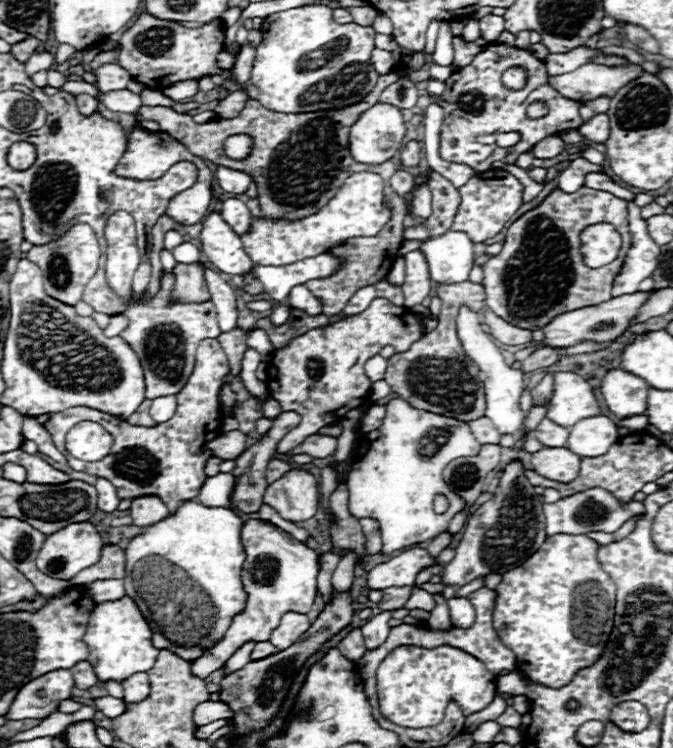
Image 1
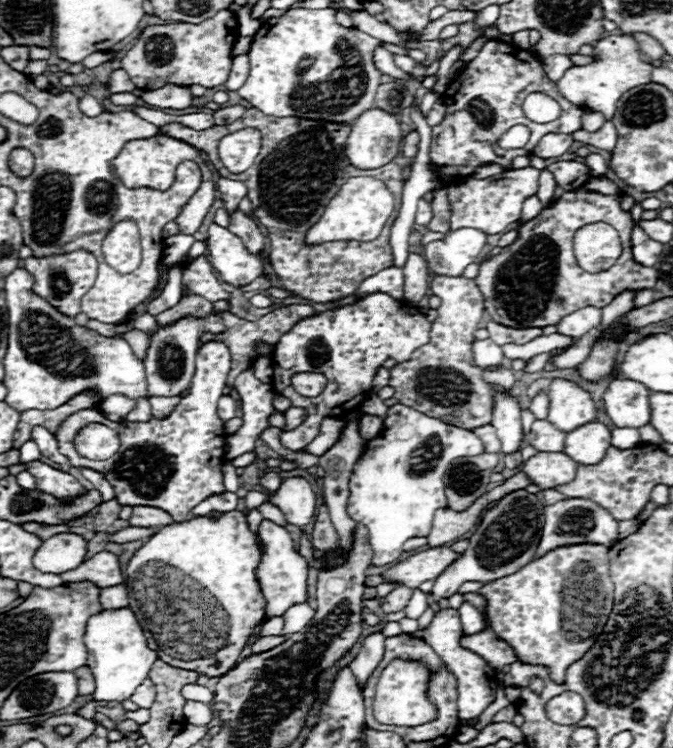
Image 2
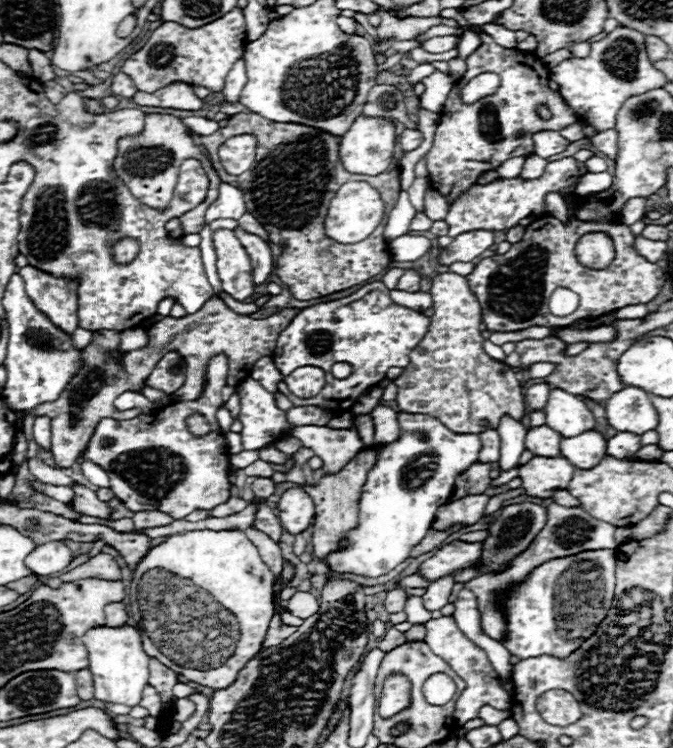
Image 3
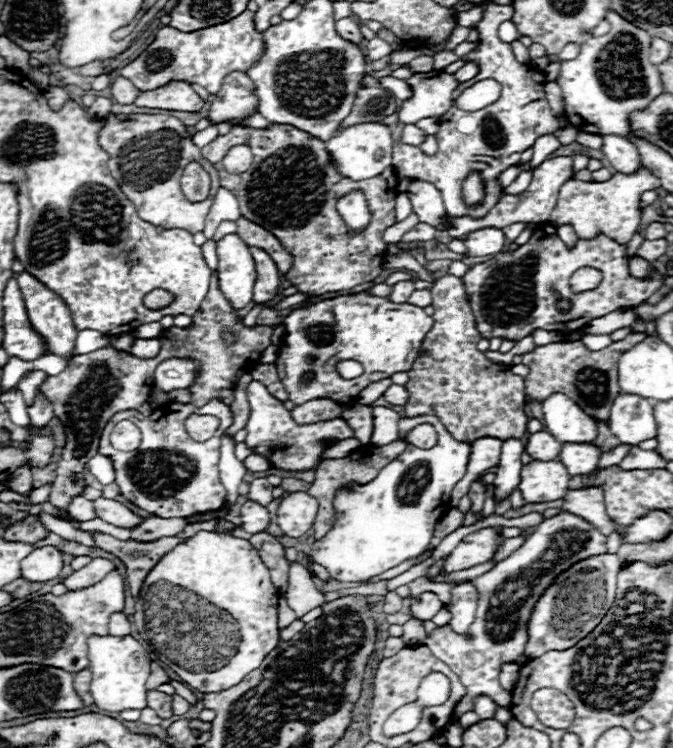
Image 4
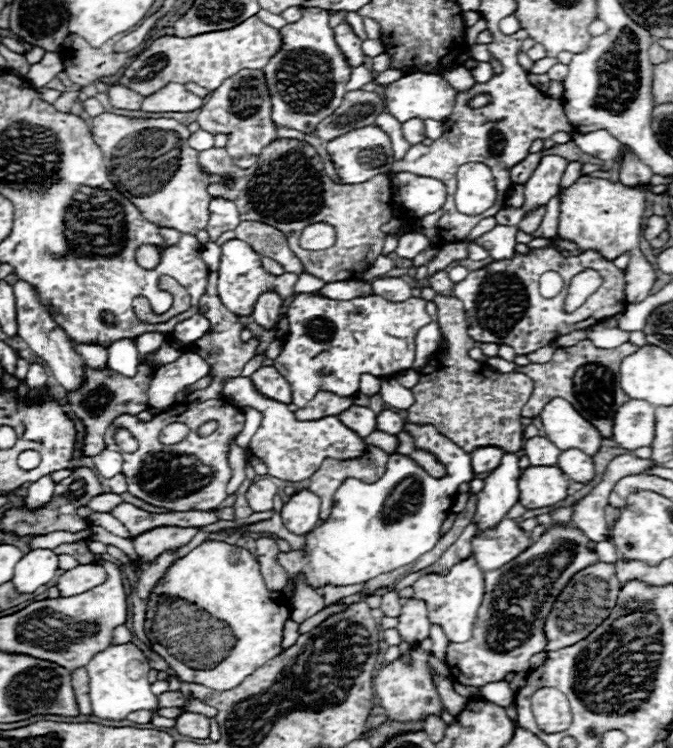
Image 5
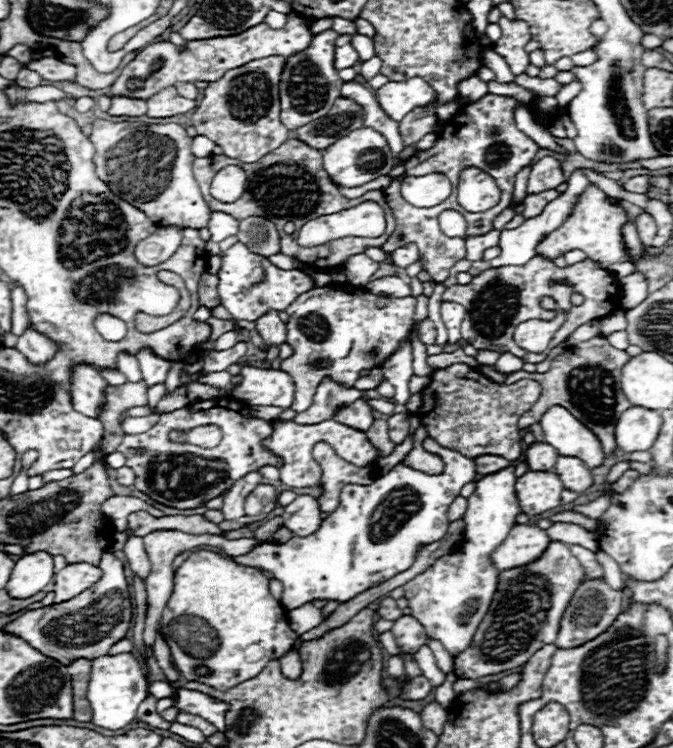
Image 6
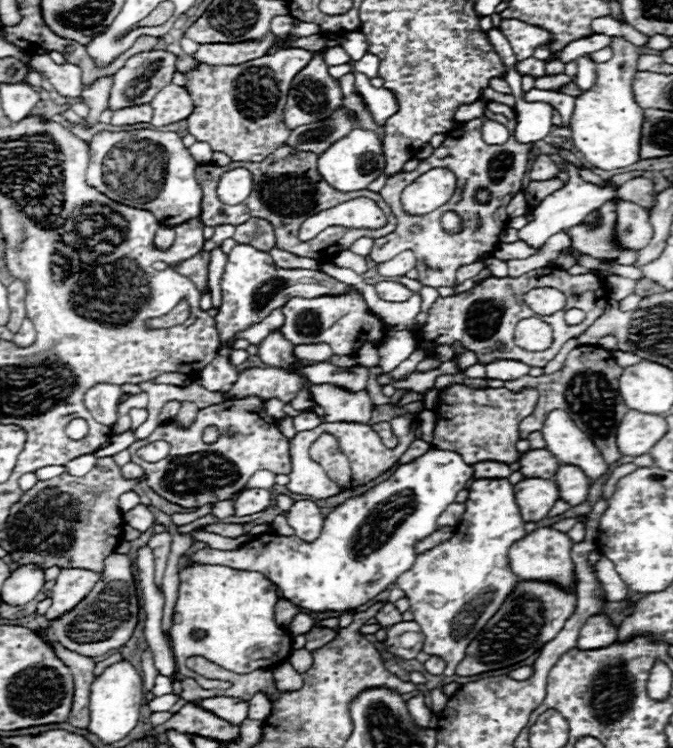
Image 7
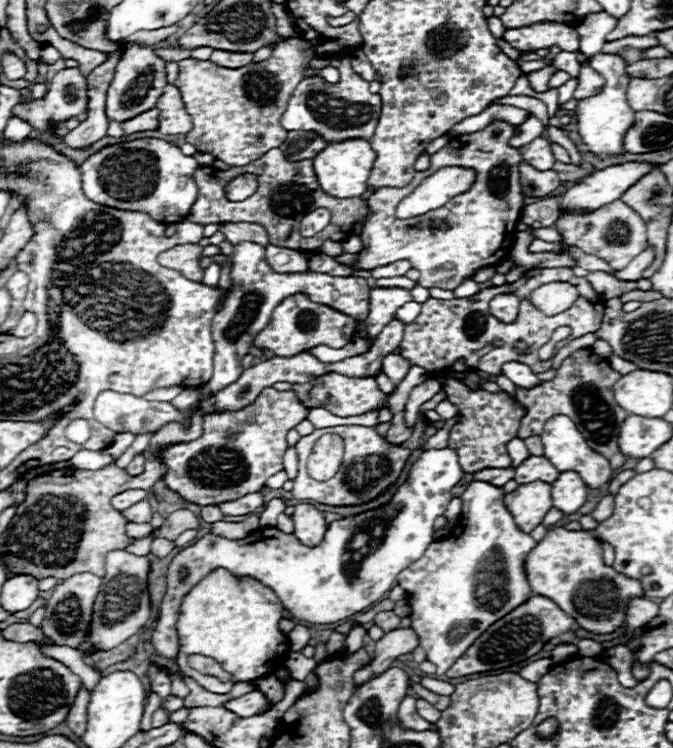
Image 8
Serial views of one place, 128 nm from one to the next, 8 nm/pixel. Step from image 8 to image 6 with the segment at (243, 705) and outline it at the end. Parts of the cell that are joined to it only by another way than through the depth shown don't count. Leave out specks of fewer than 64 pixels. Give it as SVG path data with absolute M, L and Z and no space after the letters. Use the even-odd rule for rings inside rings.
M180 688L174 706L178 710L184 710L184 712L190 712L190 714L202 716L204 720L210 720L210 724L214 724L220 732L226 732L228 704L224 704L222 700L214 700L214 698L206 696L206 694L190 692L190 690Z

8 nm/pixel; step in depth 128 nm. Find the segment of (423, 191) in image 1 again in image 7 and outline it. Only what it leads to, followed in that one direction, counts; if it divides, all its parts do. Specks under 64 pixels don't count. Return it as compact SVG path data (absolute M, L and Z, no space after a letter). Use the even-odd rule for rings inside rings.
M402 252L392 260L378 264L378 272L386 278L394 278L394 276L404 276L414 266L416 266L416 256L412 252Z

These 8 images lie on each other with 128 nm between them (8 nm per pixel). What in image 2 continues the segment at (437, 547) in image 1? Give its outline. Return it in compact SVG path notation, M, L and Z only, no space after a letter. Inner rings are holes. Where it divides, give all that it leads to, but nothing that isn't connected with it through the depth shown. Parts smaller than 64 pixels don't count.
M516 472L512 478L508 478L504 484L492 488L490 492L482 494L472 506L468 506L462 512L454 512L450 508L440 508L434 514L434 522L432 522L432 532L428 534L428 546L436 548L436 546L444 546L450 544L452 540L458 540L458 536L468 534L482 518L482 514L486 512L486 506L498 502L502 496L526 488L530 484L530 478L524 476L522 472Z

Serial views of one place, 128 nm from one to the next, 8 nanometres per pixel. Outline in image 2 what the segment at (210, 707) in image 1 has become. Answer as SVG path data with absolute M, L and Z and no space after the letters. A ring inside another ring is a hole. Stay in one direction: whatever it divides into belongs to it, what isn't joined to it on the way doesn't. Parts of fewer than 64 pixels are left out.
M186 700L186 704L184 704L184 718L186 718L188 724L206 726L214 718L214 712L210 710L208 704L194 702L194 700Z

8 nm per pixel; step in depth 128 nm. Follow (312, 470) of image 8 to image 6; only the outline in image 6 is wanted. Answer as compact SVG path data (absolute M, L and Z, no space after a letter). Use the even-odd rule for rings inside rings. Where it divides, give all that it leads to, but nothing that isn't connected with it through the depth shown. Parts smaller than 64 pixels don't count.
M318 442L312 450L314 460L322 466L324 472L324 494L318 498L322 512L332 512L340 504L340 492L344 484L370 484L378 478L378 472L374 472L372 466L358 468L340 458L330 444Z

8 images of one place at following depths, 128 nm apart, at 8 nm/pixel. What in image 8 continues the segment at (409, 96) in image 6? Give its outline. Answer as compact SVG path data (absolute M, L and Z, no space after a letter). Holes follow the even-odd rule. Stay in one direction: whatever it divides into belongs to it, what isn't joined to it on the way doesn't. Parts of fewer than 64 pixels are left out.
M335 56L331 58L330 65L340 72L340 81L335 84L326 84L324 80L318 80L318 78L304 78L292 92L286 112L280 118L282 128L286 128L288 132L292 130L316 132L326 142L342 142L350 138L368 140L378 126L378 116L382 108L380 96L368 92L368 82L362 80L352 70L349 57Z

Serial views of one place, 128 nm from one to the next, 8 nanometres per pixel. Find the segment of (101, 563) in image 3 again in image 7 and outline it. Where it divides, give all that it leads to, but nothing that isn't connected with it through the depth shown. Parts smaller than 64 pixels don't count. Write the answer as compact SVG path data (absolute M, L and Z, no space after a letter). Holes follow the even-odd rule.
M62 570L56 578L56 584L52 588L52 606L46 612L48 622L58 620L62 614L70 612L80 600L88 596L88 592L94 588L94 584L100 580L98 574L90 570Z

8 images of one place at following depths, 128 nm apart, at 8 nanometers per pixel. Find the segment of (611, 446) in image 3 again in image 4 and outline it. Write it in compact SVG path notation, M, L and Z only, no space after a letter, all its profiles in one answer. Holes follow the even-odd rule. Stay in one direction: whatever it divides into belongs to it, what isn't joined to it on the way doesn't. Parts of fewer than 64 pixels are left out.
M622 444L622 446L618 446L618 448L614 448L614 450L606 452L606 454L602 454L602 458L600 458L597 465L597 470L606 470L606 468L618 464L628 454L628 450L630 450L630 446Z

